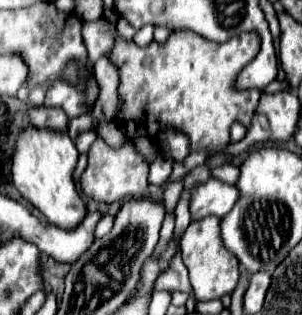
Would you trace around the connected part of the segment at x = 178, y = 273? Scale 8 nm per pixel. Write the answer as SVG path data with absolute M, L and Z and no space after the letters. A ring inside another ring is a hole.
M177 249L177 253L171 257L167 269L161 271L159 277L155 279L155 289L157 289L157 291L159 291L159 289L167 289L167 291L175 289L175 291L183 291L183 293L191 295L193 289L191 289L191 283L189 283L189 279L187 279L187 267L185 267L183 261L181 261L179 249Z

